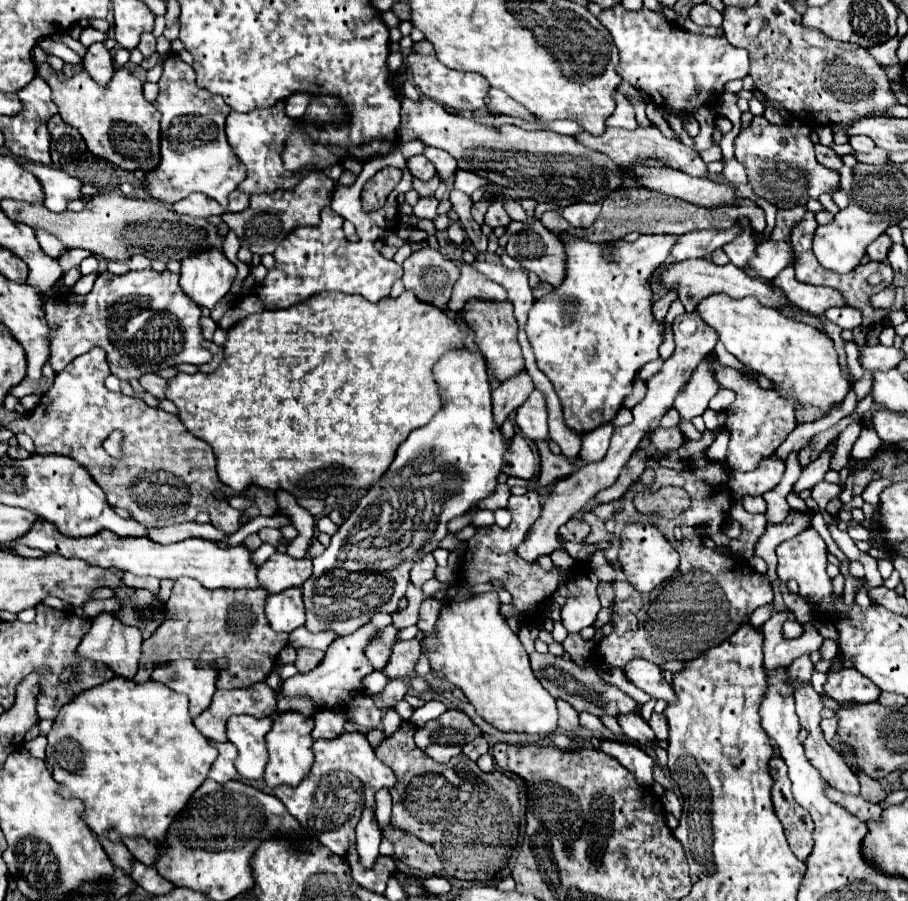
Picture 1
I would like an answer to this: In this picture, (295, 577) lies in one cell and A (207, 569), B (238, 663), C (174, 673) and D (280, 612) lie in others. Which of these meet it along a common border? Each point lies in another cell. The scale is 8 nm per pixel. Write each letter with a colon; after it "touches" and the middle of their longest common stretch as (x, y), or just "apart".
A: touches (257, 577)
B: touches (264, 589)
C: apart
D: touches (285, 589)

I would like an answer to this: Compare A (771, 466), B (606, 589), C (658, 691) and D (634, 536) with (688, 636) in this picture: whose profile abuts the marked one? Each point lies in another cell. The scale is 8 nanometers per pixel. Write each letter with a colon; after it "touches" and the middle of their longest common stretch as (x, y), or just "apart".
A: touches (728, 487)
B: touches (613, 592)
C: touches (641, 658)
D: touches (634, 586)

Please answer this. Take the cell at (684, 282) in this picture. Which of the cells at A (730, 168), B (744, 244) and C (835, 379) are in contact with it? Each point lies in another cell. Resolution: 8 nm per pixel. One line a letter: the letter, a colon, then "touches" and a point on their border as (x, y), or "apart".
A: apart
B: touches (737, 266)
C: touches (739, 299)

